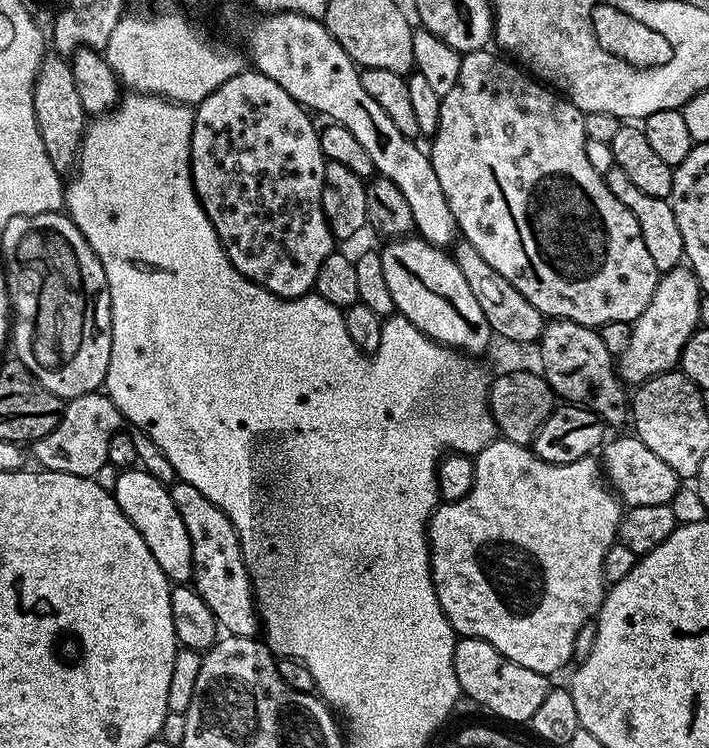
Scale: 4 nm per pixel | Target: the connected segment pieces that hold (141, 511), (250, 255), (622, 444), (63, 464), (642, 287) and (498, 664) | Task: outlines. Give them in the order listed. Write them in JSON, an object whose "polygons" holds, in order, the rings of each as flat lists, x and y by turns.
{"polygons":[[[133,466,121,471,114,491,122,514,142,534,142,542,150,546,150,554,154,554,154,562,162,566,169,581,176,586,184,586,192,579,192,551,190,550,190,534,186,534,186,525,182,522,182,514,178,514,178,506,174,506,171,491,162,482,150,478,144,469]],[[255,70,239,72,234,78,222,82,214,94,210,94,201,104,195,105,192,118,192,185,204,213,210,218,214,230,220,239,220,245,226,250,230,262,246,278,256,284,261,284,268,292,276,296,295,298,307,296,313,291,318,278,318,266,322,266,322,258,326,258,334,250,334,237,328,219,322,210,322,182,324,181,325,158,320,145,320,132,312,125,313,117,306,111,304,105,298,103,278,82,266,78]],[[634,434,620,436,617,440,611,440,609,439,602,448,602,453,604,452,604,456,602,455,602,471,607,483,617,497,628,508,670,504,676,492,682,487,681,477,676,476,674,470,670,470,670,466,666,466,666,462,662,462,662,458,658,458,658,454,653,454]],[[100,390,82,394,65,403,58,426,54,426,50,434,46,434,40,440,31,441,30,456,40,463,37,465,45,472,92,478,97,470,108,463,110,438,114,438,121,428,122,417,118,406,114,406,107,394]],[[488,51,465,52,461,55,458,82,454,82,450,94,440,98,438,130,430,140,434,174,438,174,442,194,446,194,446,202,456,219,459,235,470,246,474,246,474,250,478,250,478,254,482,254,482,258,486,258,486,262,490,262,490,266,494,266,494,270,498,270,498,274,502,274,506,282,516,287,545,318,569,320,597,330,606,322,631,324,640,317,642,310,646,310,646,306,650,306,650,298,654,298,654,290,662,274,658,266,654,266,654,258,650,258,649,252,646,251,646,242,642,242,642,230,638,230,634,214,630,214,630,210,626,210,626,206,622,206,622,202,618,202,618,198,610,194,603,175,590,166,586,156,584,113,551,87,545,86,527,71,521,70,511,59,503,55,495,56]],[[472,636,456,641,454,674,458,674,460,691,467,699,469,696,474,703,489,708,494,715,512,724,531,721,534,710,542,706,542,698,546,698,550,687,549,677,526,670,526,666,518,666,518,662,510,662,510,658,498,654,490,642,476,640]]]}

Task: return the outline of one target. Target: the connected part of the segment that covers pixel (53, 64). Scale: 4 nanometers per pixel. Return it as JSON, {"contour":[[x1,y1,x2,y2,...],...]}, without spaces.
{"contour":[[45,55,36,80,32,83,34,118,38,122,38,134,42,134,42,146,46,146,50,166,54,166,54,170,61,174,71,173,75,169,86,127,86,113,77,93,77,84,74,83,71,68,71,63,63,55]]}

